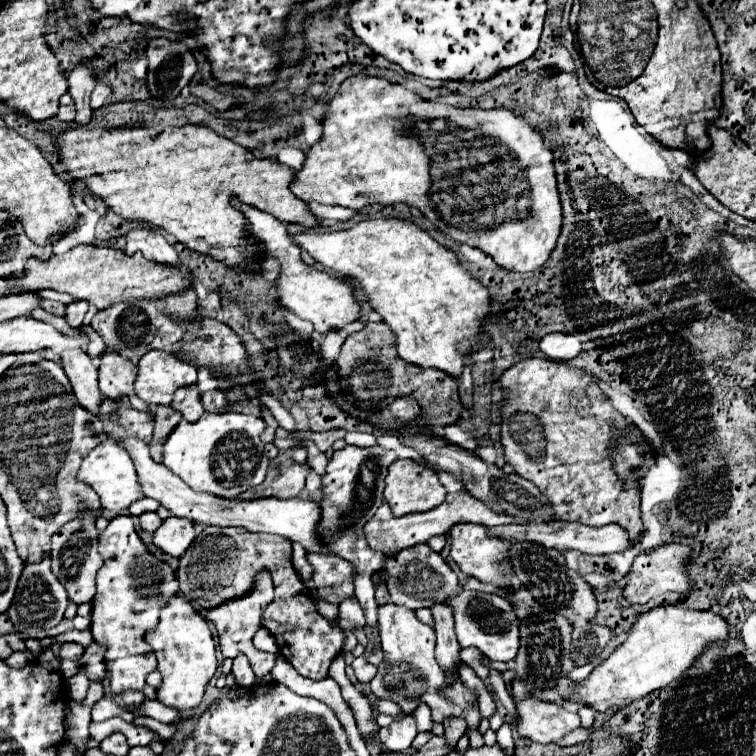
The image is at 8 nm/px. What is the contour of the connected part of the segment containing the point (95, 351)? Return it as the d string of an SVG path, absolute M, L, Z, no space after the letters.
M82 326L81 331L90 338L90 343L86 351L88 355L91 357L98 357L108 350L103 339L90 326Z

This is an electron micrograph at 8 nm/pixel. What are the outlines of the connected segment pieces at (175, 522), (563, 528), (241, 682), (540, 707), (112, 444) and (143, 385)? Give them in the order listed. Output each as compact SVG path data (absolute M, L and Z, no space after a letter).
M168 518L162 522L162 526L154 532L154 546L158 546L162 552L180 558L188 546L194 540L194 524L190 520L180 518Z
M530 522L530 524L524 524L524 526L518 526L518 524L492 526L492 528L488 528L488 534L504 538L508 542L532 542L532 544L540 544L544 548L554 548L558 552L578 550L582 554L614 554L614 552L624 552L624 550L632 548L632 544L628 544L628 532L624 532L618 524L606 524L604 528L588 528L588 526L572 524L572 522L564 522L564 524Z
M236 656L234 666L232 666L232 674L234 674L236 686L240 686L240 688L250 688L256 684L256 676L254 676L252 666L246 656Z
M538 698L516 700L516 730L522 738L540 744L554 744L564 734L580 728L576 712Z
M104 438L82 462L80 472L78 472L78 480L88 484L102 500L102 508L106 510L114 510L120 512L124 508L128 508L134 500L140 498L140 486L136 484L136 470L132 464L132 458L128 456L128 452L124 452L124 448L120 448L120 444L112 438Z
M152 350L138 364L136 396L150 406L170 406L174 392L198 382L198 368L184 364L174 354Z

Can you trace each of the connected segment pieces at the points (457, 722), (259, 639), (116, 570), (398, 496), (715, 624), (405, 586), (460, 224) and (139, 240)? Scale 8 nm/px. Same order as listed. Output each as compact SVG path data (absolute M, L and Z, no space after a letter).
M452 718L443 724L446 742L450 747L455 748L458 740L465 734L467 724L462 718Z
M260 628L260 630L256 632L256 636L254 636L254 646L256 646L258 650L266 650L266 652L272 652L272 654L278 652L278 646L276 646L276 642L274 642L274 636L272 636L266 628Z
M118 516L108 524L108 528L104 530L104 534L98 540L98 552L104 558L104 566L98 572L98 592L92 600L92 636L98 644L108 646L106 664L108 664L108 674L110 674L110 692L116 696L116 694L122 694L124 690L142 690L146 686L146 680L142 680L140 676L136 680L130 676L132 672L124 670L126 666L132 666L126 660L144 654L144 638L142 636L146 630L150 630L158 624L158 616L160 616L160 610L164 608L166 600L178 592L178 580L166 562L156 560L146 550L146 546L142 544L140 536L134 530L134 522L130 516Z
M396 460L388 470L384 498L394 516L432 510L446 500L446 494L446 488L430 466L420 466L412 460Z
M672 604L652 606L646 614L636 618L626 640L574 688L566 702L580 702L596 712L624 708L650 692L668 686L692 666L696 656L700 656L708 644L726 638L728 624L714 612L698 612Z
M416 544L412 548L398 552L396 556L390 556L384 562L384 568L380 568L380 572L382 572L382 582L390 590L392 602L400 604L400 606L406 604L410 610L428 608L434 602L448 600L452 590L458 588L456 574L450 570L450 566L444 562L444 558L440 554L436 554L428 544Z
M356 74L346 78L340 84L340 90L336 92L334 100L328 104L328 112L324 118L324 136L318 144L314 144L306 152L306 164L298 172L296 180L292 182L292 192L304 200L304 202L318 202L318 204L338 204L344 208L352 208L356 212L362 212L366 206L382 204L382 206L394 206L394 204L408 204L420 210L430 222L438 224L440 228L446 226L446 234L454 232L454 240L480 248L484 254L492 256L494 262L500 268L512 270L512 272L532 272L540 268L548 256L552 254L556 240L562 230L562 204L556 184L556 170L554 170L554 154L544 144L542 134L528 124L524 118L514 116L512 110L480 110L480 108L454 108L448 104L428 102L418 96L408 96L400 102L394 100L394 84L368 74Z
M138 226L126 234L126 250L124 252L134 254L138 250L148 260L170 264L170 266L180 266L180 260L178 260L174 246L168 244L168 240L162 234L154 232L152 228Z

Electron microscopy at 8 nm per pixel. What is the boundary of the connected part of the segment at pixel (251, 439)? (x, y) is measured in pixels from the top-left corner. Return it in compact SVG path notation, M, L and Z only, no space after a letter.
M206 412L196 424L182 420L164 444L164 464L192 490L208 492L218 498L238 498L266 478L270 460L264 452L264 442L260 440L264 426L264 420L258 416L234 412Z

